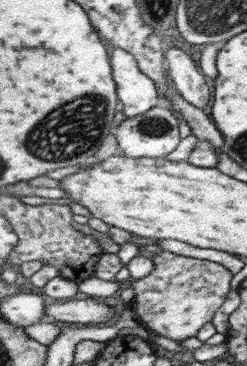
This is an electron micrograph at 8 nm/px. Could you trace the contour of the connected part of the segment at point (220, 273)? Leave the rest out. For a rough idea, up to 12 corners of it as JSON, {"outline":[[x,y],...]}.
{"outline":[[167,251],[130,285],[139,322],[178,341],[212,322],[231,272]]}

